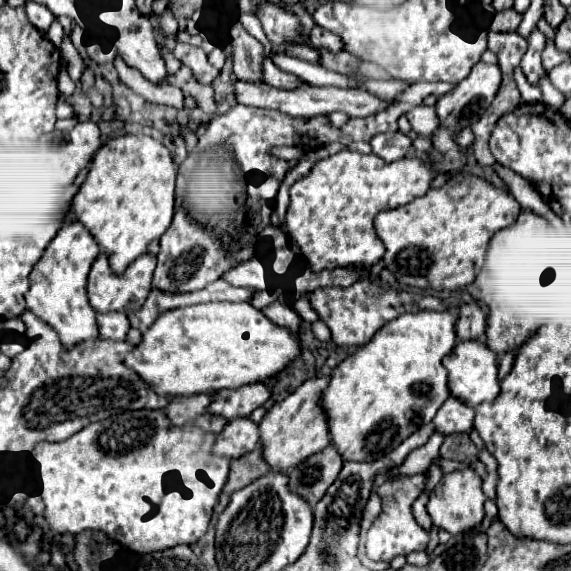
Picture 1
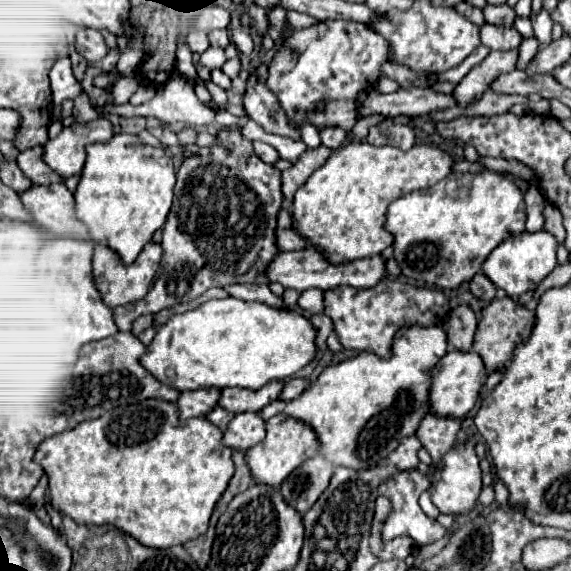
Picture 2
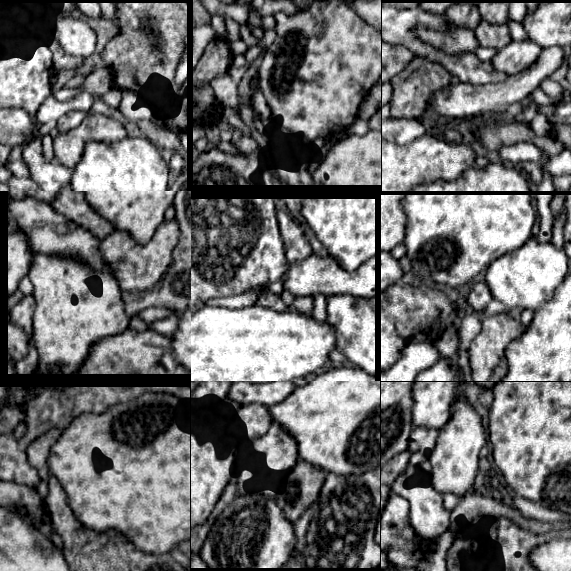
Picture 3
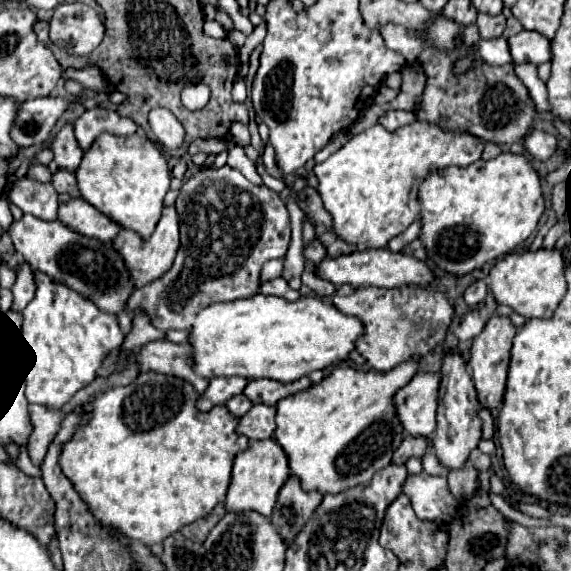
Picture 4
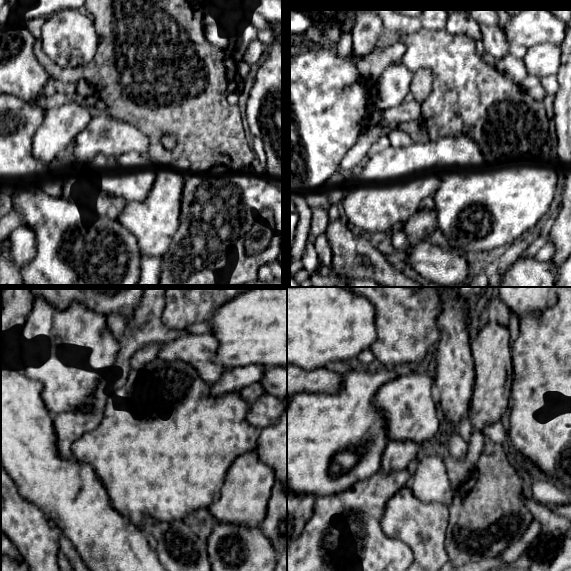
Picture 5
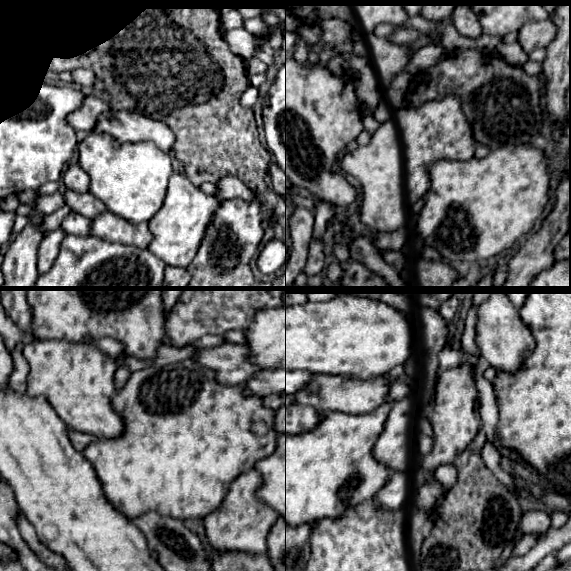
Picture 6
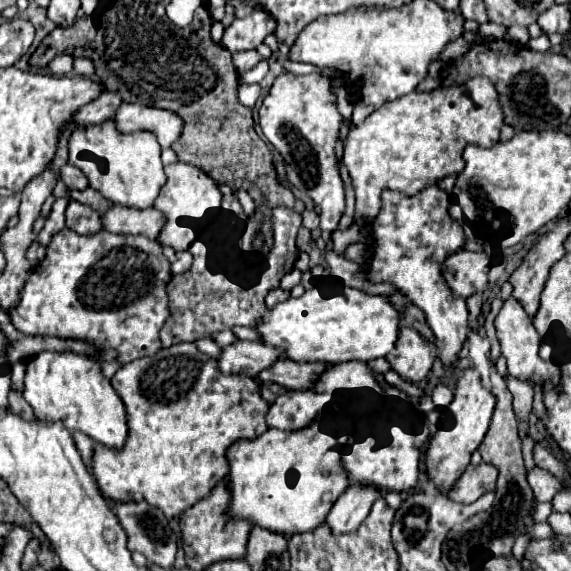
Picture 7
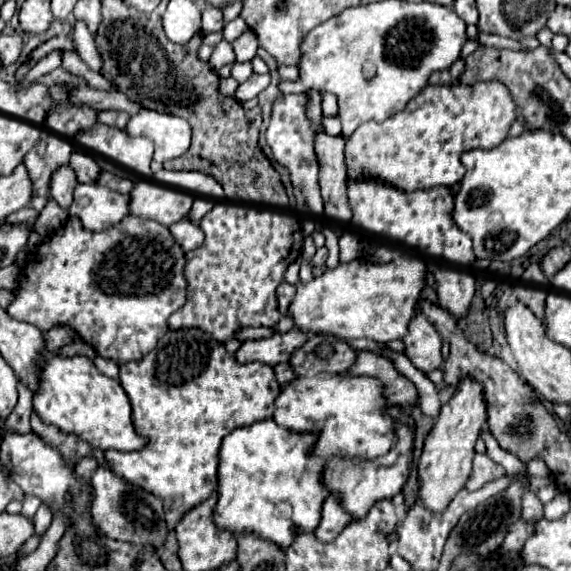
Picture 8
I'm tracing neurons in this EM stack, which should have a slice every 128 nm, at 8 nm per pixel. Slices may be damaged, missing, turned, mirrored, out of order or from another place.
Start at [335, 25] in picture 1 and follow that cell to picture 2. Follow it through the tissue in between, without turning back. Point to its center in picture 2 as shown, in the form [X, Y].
[431, 39]

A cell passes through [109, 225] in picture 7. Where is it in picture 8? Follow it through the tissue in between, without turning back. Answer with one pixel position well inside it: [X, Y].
[154, 198]

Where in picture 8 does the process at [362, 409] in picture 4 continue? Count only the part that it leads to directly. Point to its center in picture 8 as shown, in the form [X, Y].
[268, 485]

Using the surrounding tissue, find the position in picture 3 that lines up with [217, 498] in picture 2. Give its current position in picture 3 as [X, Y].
[216, 494]

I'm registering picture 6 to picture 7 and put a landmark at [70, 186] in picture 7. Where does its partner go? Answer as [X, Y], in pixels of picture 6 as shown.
[76, 193]

